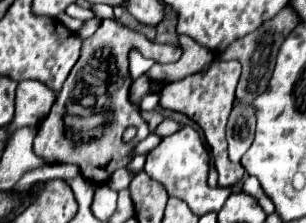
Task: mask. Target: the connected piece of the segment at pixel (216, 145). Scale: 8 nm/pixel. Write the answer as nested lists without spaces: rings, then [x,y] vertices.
[[[232,60],[232,62],[214,62],[212,68],[206,74],[194,74],[188,76],[184,80],[166,84],[160,92],[160,106],[168,108],[168,110],[176,110],[186,114],[190,120],[194,120],[204,132],[206,142],[210,146],[212,158],[214,158],[214,166],[218,173],[218,186],[231,187],[242,178],[245,173],[242,164],[234,164],[228,160],[228,152],[226,152],[226,136],[224,136],[224,128],[226,128],[226,120],[228,114],[232,110],[232,102],[234,102],[234,90],[240,78],[240,62]]]

